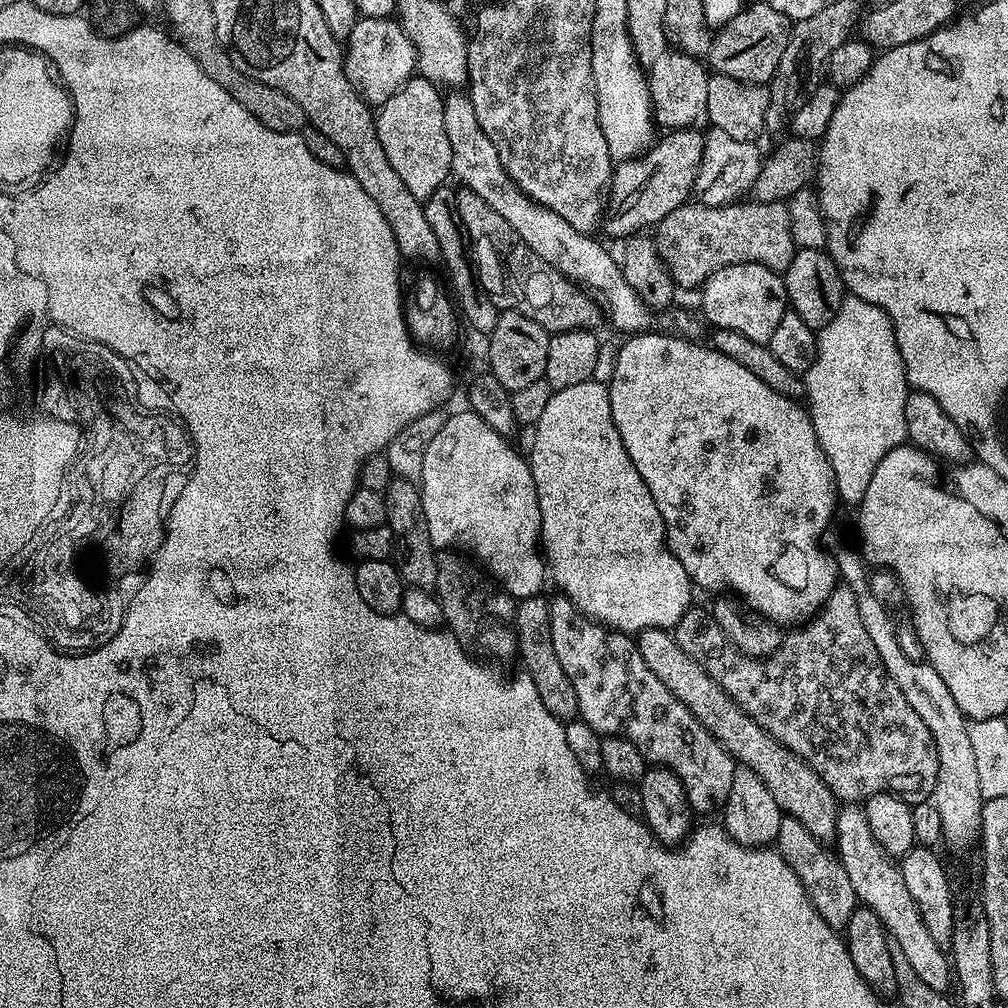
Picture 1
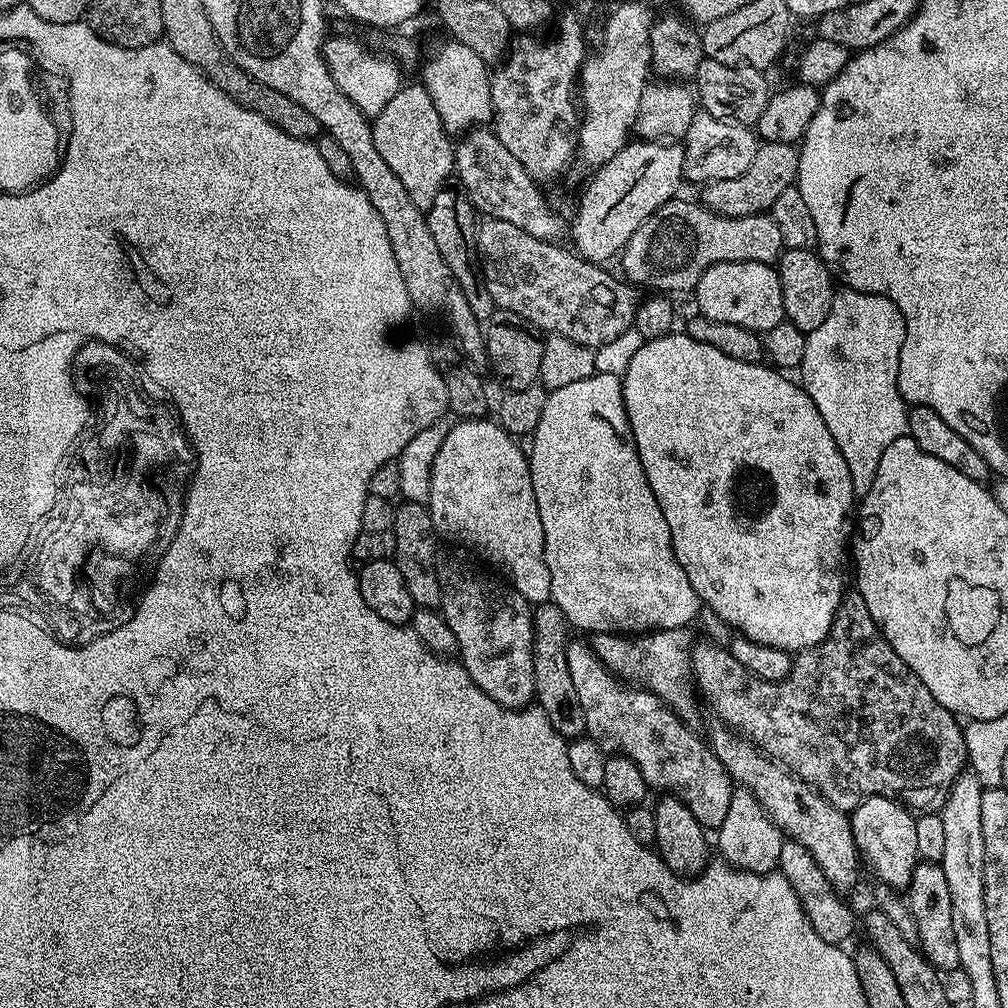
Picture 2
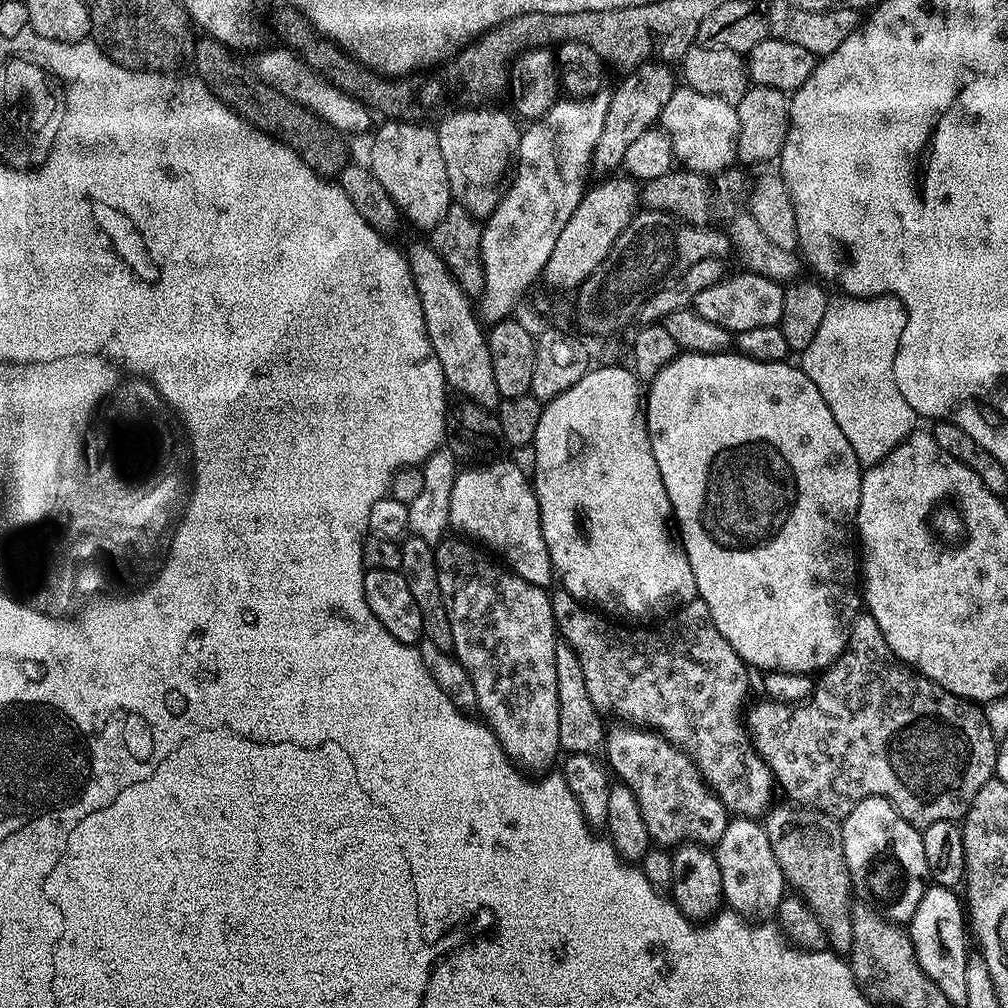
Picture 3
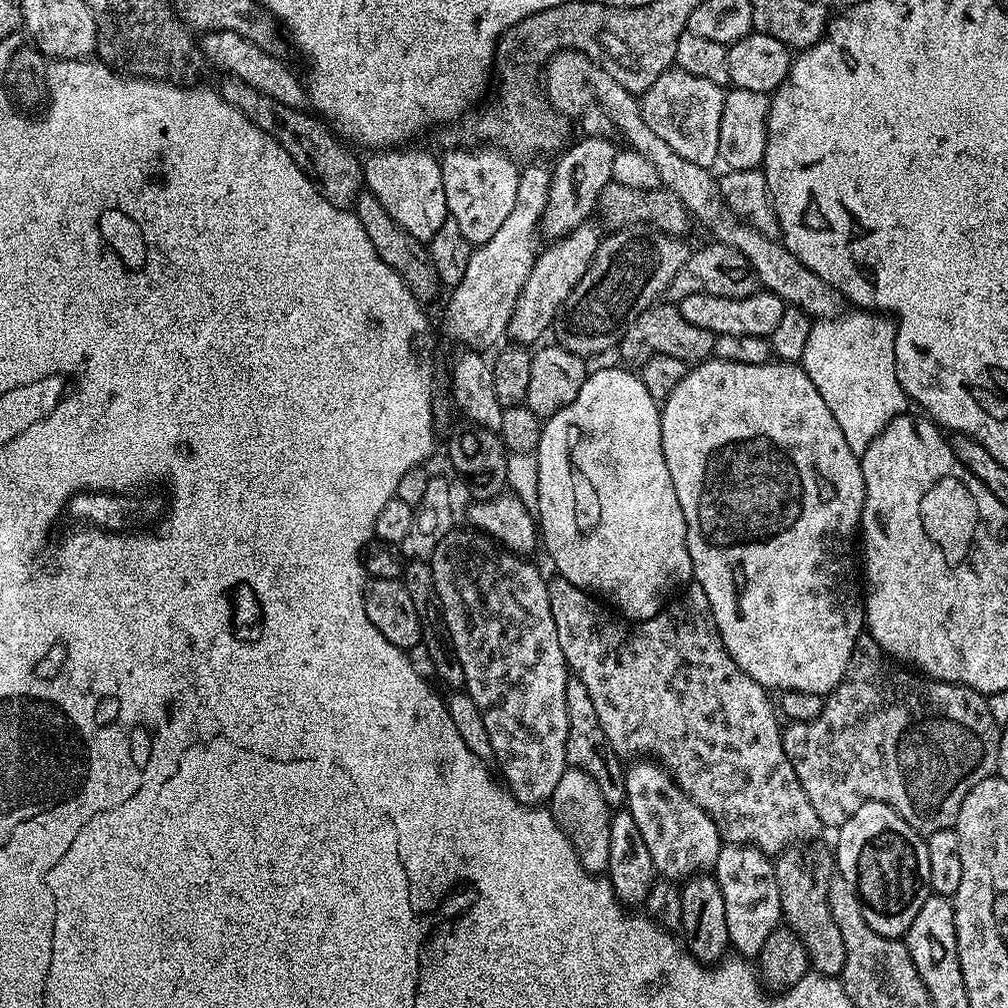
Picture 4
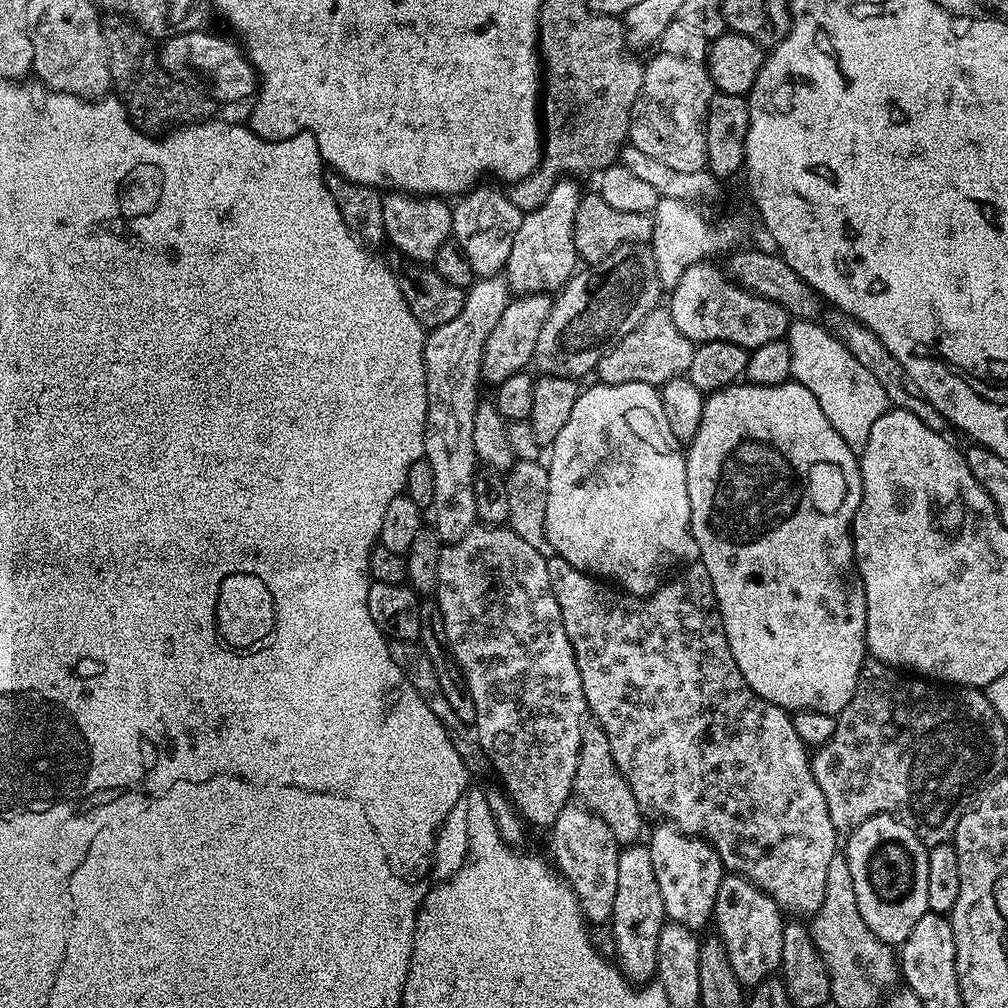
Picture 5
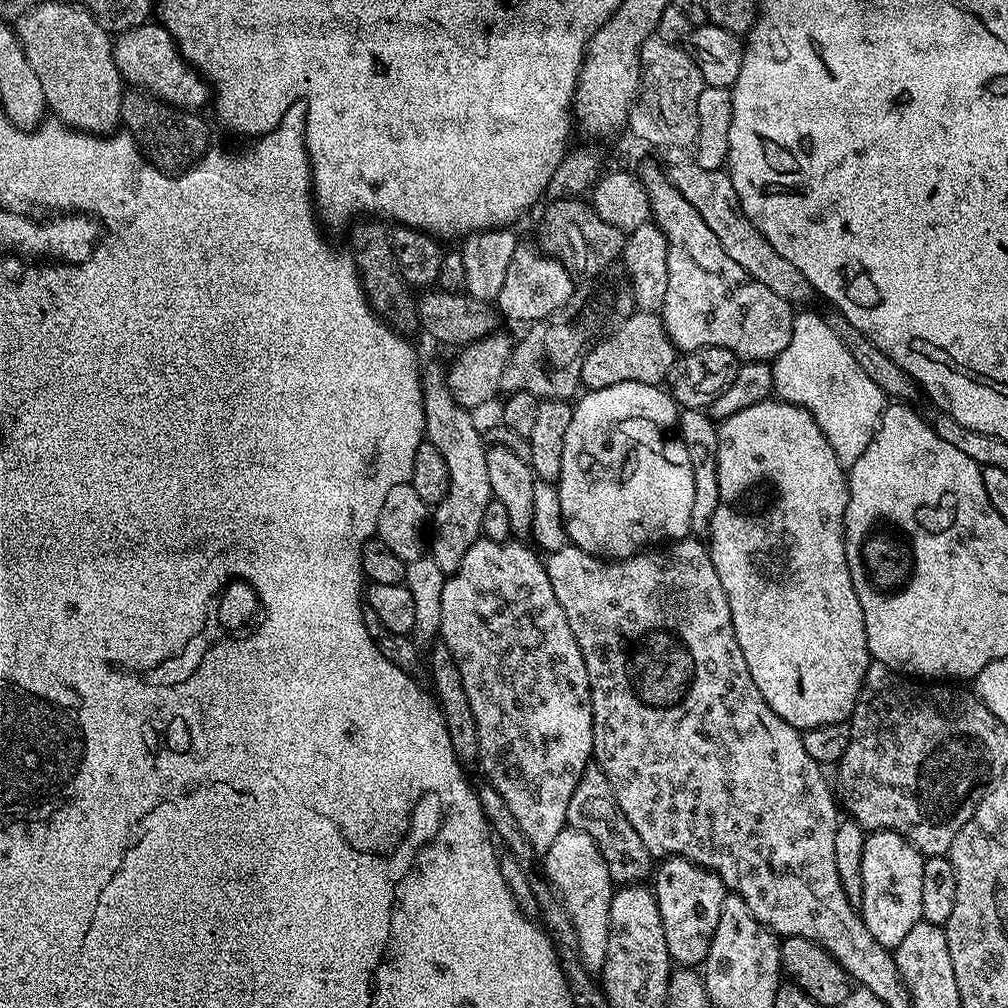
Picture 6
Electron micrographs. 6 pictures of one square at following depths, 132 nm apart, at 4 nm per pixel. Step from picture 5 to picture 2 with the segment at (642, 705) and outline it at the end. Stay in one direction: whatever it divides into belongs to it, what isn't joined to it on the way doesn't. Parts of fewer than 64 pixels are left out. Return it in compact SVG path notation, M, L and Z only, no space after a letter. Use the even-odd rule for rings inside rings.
M688 628L660 630L647 634L617 634L597 632L591 637L590 647L600 663L621 681L648 689L664 701L681 720L692 722L696 716L697 689L692 673L692 645L694 637Z

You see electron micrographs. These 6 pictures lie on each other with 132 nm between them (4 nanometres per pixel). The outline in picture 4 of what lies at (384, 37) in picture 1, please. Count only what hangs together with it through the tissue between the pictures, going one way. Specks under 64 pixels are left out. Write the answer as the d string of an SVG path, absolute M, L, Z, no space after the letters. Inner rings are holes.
M205 32L198 40L200 50L209 65L221 68L228 76L237 76L244 80L246 86L254 86L262 94L274 98L274 102L282 102L291 108L303 109L309 103L306 84L284 65L285 61L278 56L266 54L266 50L258 50L254 42L246 42L242 34L233 32Z

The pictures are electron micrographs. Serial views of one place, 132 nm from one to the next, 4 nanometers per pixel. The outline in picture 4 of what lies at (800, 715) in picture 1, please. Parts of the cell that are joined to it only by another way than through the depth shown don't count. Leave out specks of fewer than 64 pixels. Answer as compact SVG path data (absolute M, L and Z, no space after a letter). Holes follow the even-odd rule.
M861 634L858 642L854 642L854 654L850 658L850 666L839 686L828 693L822 714L818 714L818 718L810 722L789 723L783 729L783 734L786 758L790 758L790 766L794 774L798 774L798 782L802 782L802 790L806 790L806 798L810 798L810 806L814 806L821 825L828 827L829 824L832 830L839 829L840 825L845 824L850 818L850 814L858 810L858 806L873 800L893 808L914 831L931 834L943 828L953 827L958 818L958 810L962 810L962 798L966 798L966 794L970 794L970 790L974 790L978 782L990 778L997 771L1000 762L1000 729L1001 725L996 723L994 714L990 714L988 696L985 693L975 692L973 688L961 684L943 684L941 680L927 679L893 662L885 656L872 636Z

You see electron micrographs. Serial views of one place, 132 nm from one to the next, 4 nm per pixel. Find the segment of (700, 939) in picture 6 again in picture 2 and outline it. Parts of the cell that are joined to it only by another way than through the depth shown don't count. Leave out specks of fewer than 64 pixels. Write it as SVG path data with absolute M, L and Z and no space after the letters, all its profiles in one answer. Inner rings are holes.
M573 639L566 650L566 662L570 665L570 679L574 681L574 691L578 694L578 702L586 718L585 733L598 742L598 746L606 754L619 754L630 758L642 770L642 778L646 778L649 789L657 793L678 797L688 807L690 814L698 818L705 829L719 829L722 818L726 818L726 809L730 807L730 798L734 781L725 772L722 762L712 753L711 747L703 739L700 740L691 732L689 725L681 720L664 701L646 688L621 682L608 667L592 652L587 643Z

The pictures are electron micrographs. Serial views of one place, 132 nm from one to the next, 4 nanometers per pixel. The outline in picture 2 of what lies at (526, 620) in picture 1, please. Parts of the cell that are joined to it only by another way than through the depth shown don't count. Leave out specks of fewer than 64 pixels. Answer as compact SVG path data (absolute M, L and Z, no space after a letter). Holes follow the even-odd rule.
M551 602L535 605L532 613L532 629L534 642L534 686L539 707L550 718L554 730L565 738L585 735L586 718L582 706L578 702L578 694L574 691L574 681L570 679L570 665L566 662L566 650L570 640L570 625L562 610Z

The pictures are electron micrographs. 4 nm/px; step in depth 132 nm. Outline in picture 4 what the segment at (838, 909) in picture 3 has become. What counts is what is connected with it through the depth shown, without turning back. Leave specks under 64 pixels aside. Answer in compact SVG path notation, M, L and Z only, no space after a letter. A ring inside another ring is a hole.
M793 846L775 857L776 881L780 891L780 915L783 923L798 934L813 973L839 977L846 966L846 946L830 914L828 891L834 875L831 851L816 846Z

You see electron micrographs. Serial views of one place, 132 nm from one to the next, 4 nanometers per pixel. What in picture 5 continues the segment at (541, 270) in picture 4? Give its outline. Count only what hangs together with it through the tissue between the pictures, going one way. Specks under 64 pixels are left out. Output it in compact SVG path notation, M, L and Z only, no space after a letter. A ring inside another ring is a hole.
M533 292L513 299L506 306L506 310L502 310L502 318L498 318L494 330L490 330L490 338L486 338L482 354L480 379L485 385L495 386L506 382L510 374L523 372L529 367L528 363L533 363L538 346L538 334L542 332L542 326L550 314L553 303L551 295Z

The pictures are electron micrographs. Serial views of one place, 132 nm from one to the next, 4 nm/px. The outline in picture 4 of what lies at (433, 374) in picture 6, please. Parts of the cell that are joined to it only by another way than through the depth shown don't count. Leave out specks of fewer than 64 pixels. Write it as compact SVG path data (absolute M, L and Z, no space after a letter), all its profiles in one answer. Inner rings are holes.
M532 162L521 171L518 182L518 198L514 198L514 210L502 227L490 238L490 242L473 247L470 262L466 266L466 275L458 286L451 289L448 309L444 312L444 328L452 340L468 350L495 349L508 335L510 314L514 314L514 302L530 278L530 270L538 255L536 236L540 219L546 210L548 191L552 173L544 169L540 162Z

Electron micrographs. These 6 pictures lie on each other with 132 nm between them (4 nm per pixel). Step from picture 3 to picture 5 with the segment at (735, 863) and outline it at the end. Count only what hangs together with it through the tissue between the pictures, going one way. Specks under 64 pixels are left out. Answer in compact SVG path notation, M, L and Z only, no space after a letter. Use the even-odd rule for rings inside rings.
M725 874L722 886L718 886L718 898L714 902L714 928L720 940L726 946L726 958L730 958L730 966L734 966L734 974L745 986L755 986L767 980L782 964L782 934L784 933L785 917L780 908L763 892L757 884L744 876Z

